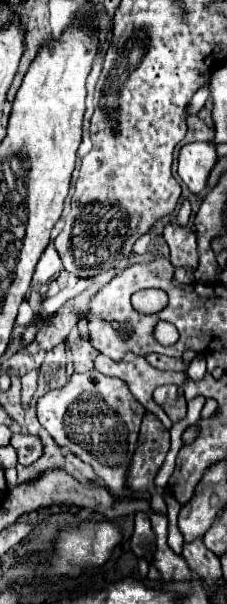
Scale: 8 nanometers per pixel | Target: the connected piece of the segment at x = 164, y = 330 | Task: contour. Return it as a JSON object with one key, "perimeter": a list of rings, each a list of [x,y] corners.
{"perimeter":[[[159,321],[154,330],[155,339],[163,346],[175,344],[179,339],[177,329],[170,323]]]}

